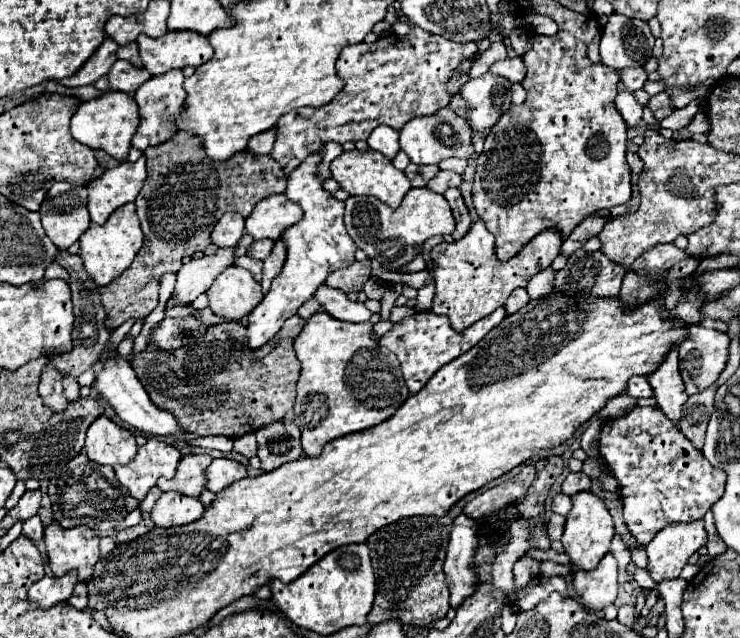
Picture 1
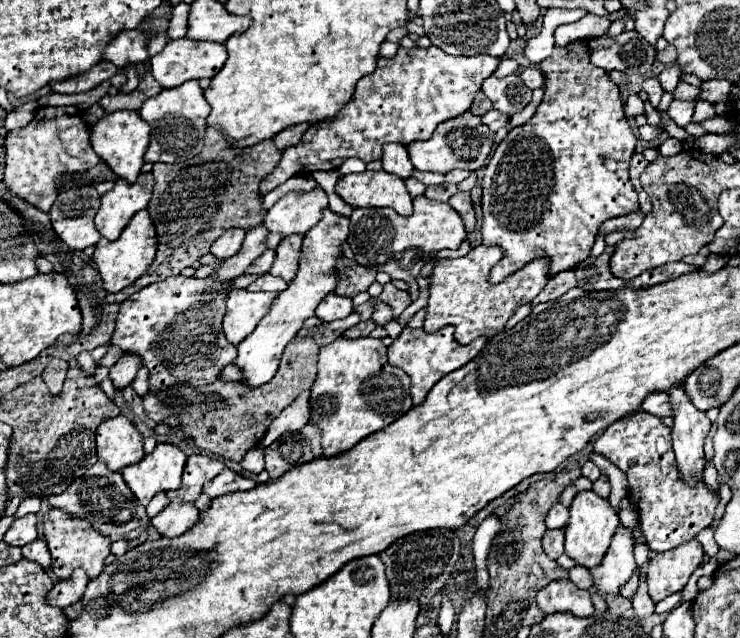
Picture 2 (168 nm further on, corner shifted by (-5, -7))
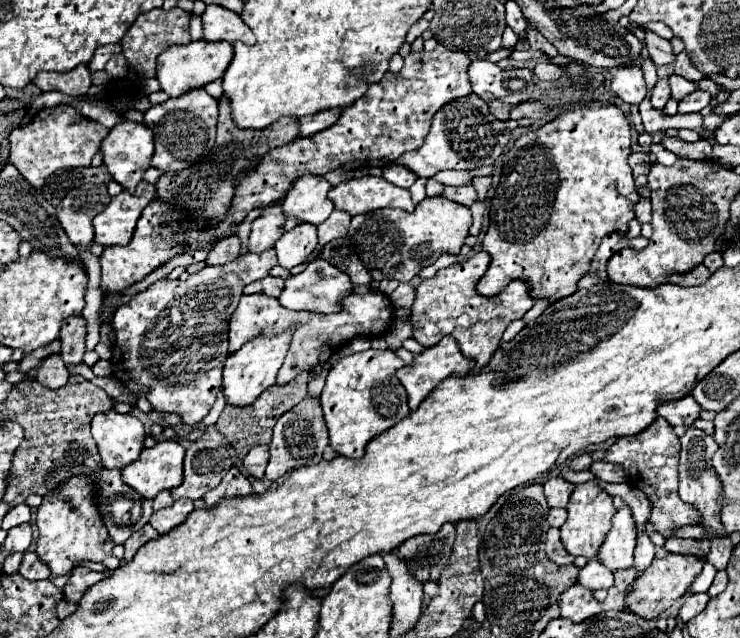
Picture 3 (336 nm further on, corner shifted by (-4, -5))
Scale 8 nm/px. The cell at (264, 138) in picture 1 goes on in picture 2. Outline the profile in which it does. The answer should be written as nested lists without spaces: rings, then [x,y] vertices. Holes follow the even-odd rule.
[[[295,124],[293,128],[285,128],[285,132],[279,132],[279,134],[273,138],[273,142],[277,144],[279,150],[285,150],[285,148],[289,148],[289,146],[295,146],[297,140],[301,140],[301,136],[307,132],[309,126],[311,126],[311,124]]]

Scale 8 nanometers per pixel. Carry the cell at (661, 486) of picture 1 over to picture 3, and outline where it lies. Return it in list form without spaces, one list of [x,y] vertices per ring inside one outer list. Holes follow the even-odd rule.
[[[656,418],[656,422],[652,422],[652,426],[648,426],[640,434],[616,438],[616,442],[606,448],[602,458],[604,462],[622,466],[628,472],[628,478],[648,496],[648,500],[652,502],[650,524],[664,538],[674,536],[676,530],[682,526],[700,522],[700,512],[696,510],[696,506],[684,506],[684,502],[678,496],[678,482],[676,482],[678,454],[680,454],[680,440],[674,434],[672,426],[664,418]]]

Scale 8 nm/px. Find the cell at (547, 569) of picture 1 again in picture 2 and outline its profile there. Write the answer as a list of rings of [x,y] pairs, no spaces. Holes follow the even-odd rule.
[[[583,566],[571,568],[571,570],[569,570],[569,580],[575,582],[575,584],[577,584],[579,588],[583,588],[583,590],[591,590],[591,588],[593,588],[593,576],[591,576],[591,572],[589,572],[587,568],[583,568]]]

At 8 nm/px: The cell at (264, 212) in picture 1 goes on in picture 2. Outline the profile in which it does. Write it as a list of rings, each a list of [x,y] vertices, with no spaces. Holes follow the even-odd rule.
[[[319,186],[309,192],[289,192],[265,214],[263,224],[283,236],[305,234],[323,218],[327,204],[327,194]]]

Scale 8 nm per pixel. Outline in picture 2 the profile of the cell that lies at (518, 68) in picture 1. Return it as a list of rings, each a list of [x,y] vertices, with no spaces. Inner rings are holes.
[[[529,66],[529,68],[521,70],[519,74],[523,76],[525,84],[527,84],[531,90],[535,90],[535,88],[543,88],[543,84],[545,84],[545,76],[543,76],[543,72],[541,72],[537,66]]]

